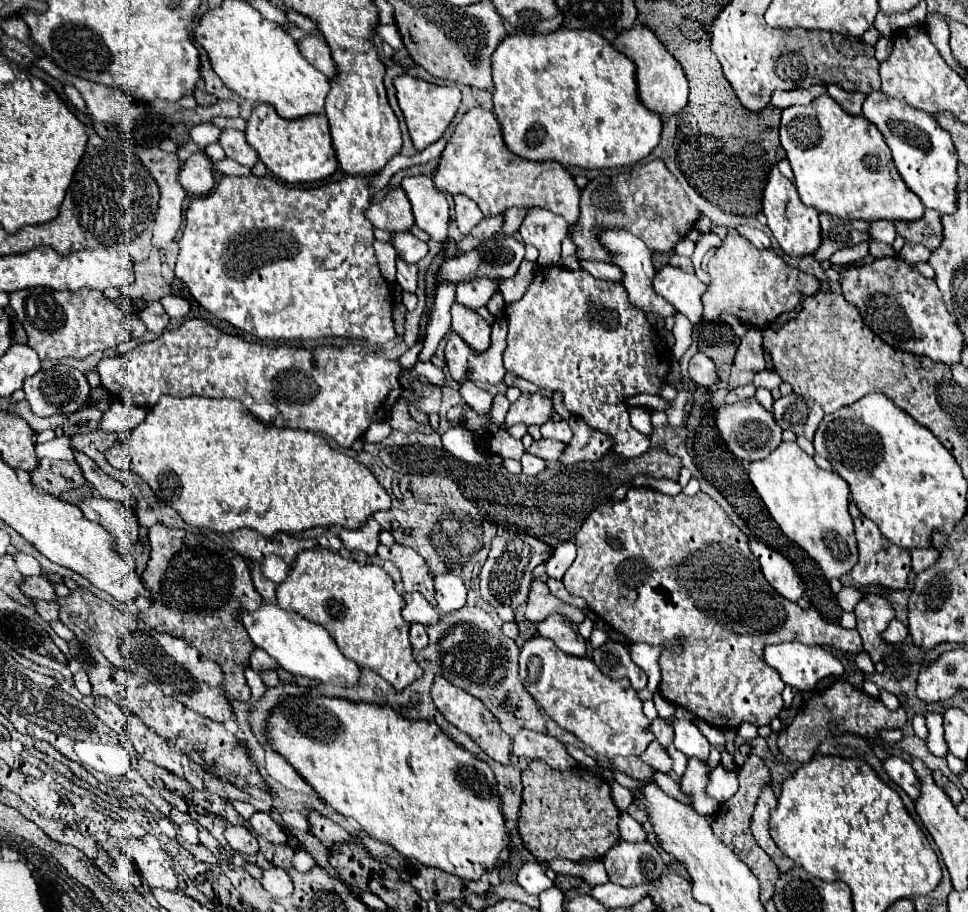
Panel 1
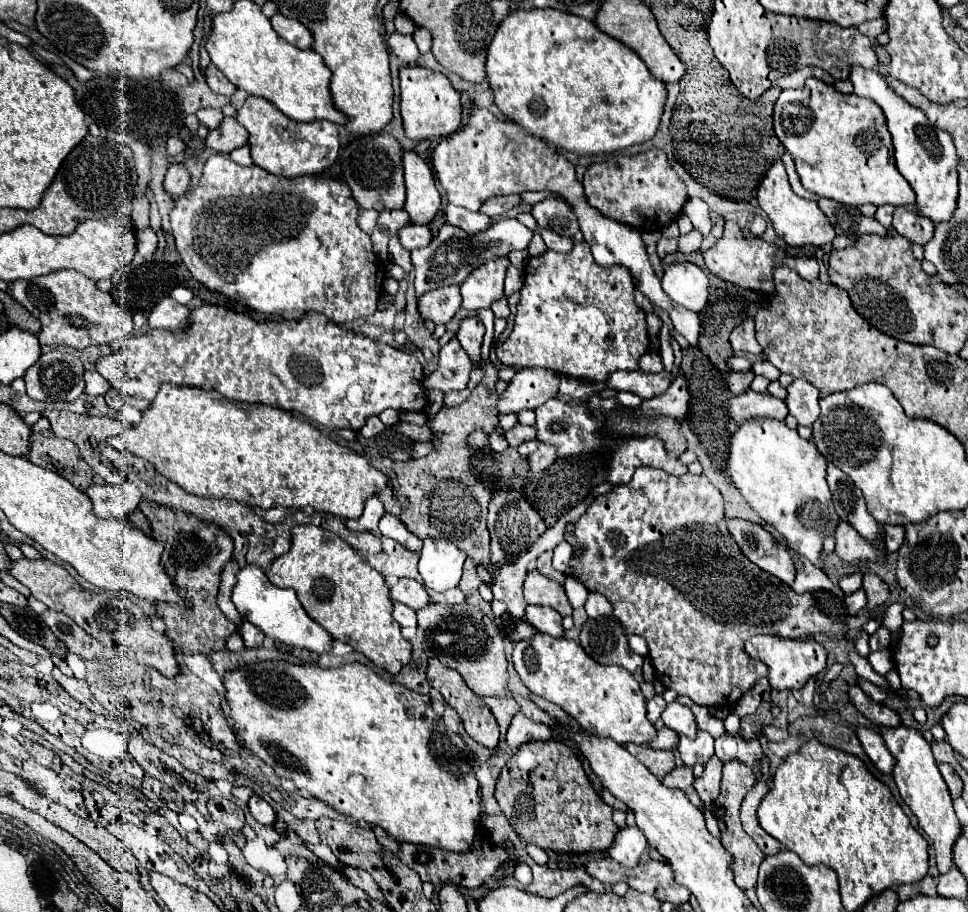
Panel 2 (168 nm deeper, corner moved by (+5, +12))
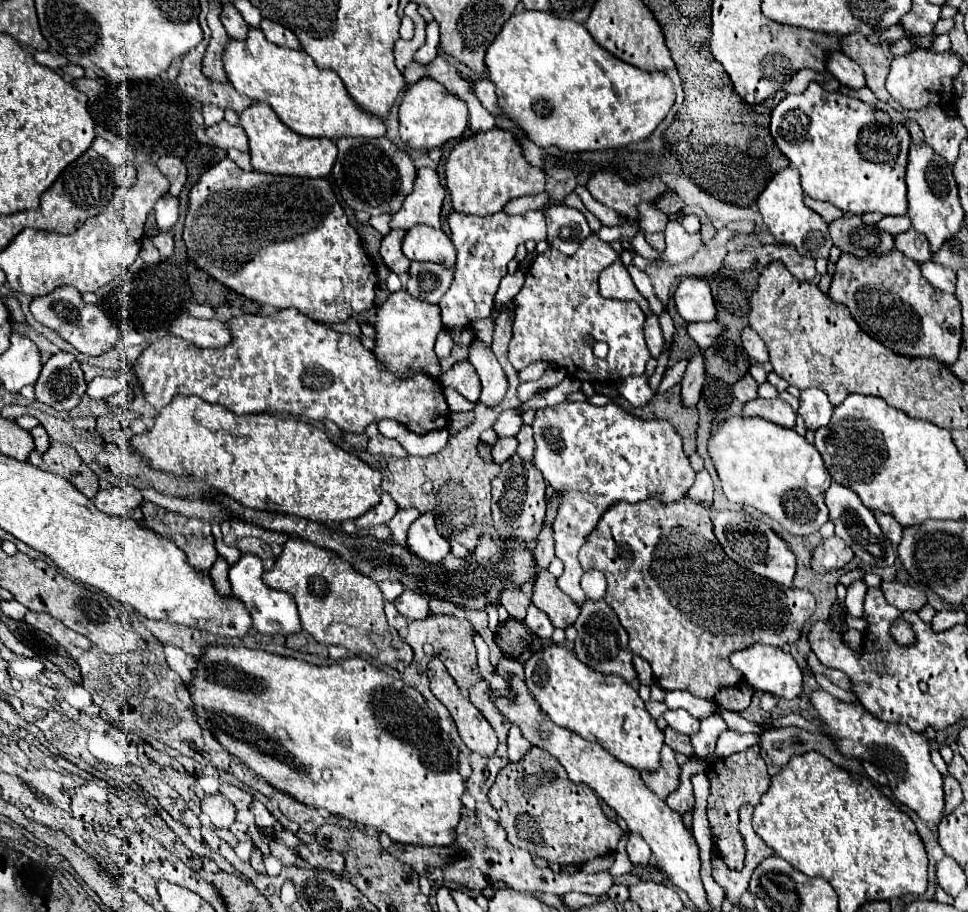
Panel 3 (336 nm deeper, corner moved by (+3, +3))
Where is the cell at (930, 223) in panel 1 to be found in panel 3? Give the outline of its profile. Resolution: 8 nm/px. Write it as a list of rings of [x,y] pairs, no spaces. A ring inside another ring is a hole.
[[[909,228],[907,232],[895,236],[895,248],[899,252],[903,252],[907,258],[913,258],[919,264],[927,262],[931,258],[931,250],[929,250],[927,238],[923,238],[923,234],[919,234],[913,228]]]

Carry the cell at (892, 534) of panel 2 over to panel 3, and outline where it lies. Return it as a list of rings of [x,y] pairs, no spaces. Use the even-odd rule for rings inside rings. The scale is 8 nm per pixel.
[[[871,510],[875,520],[879,522],[883,534],[893,542],[893,544],[899,544],[901,542],[901,530],[903,526],[899,526],[899,522],[895,522],[895,518],[891,514],[879,514],[877,510]]]

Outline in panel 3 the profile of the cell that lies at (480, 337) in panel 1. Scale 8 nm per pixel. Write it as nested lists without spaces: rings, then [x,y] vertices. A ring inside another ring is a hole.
[[[475,340],[475,342],[471,342],[469,362],[475,366],[475,370],[481,378],[481,384],[483,384],[479,402],[489,408],[497,406],[503,400],[503,396],[509,388],[509,382],[507,382],[503,368],[499,366],[495,354],[483,342]]]

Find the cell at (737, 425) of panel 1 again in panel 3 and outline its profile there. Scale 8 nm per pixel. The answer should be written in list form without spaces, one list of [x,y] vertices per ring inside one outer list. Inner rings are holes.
[[[755,398],[755,400],[751,400],[743,406],[743,416],[761,416],[769,422],[775,422],[775,424],[783,426],[783,428],[793,428],[795,426],[795,412],[781,398],[775,398],[775,400]]]

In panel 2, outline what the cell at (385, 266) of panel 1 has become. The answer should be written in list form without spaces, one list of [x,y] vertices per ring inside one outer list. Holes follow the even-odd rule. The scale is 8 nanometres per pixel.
[[[361,211],[359,227],[361,227],[365,233],[373,233],[373,229],[375,229],[375,225],[377,225],[377,217],[379,217],[379,213],[375,213],[375,211]]]

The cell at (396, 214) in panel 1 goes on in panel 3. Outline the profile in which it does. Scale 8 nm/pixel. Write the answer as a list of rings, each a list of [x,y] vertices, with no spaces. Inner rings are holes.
[[[339,138],[337,160],[331,170],[341,198],[353,210],[363,210],[371,216],[395,214],[405,196],[413,190],[417,168],[405,150],[383,138]]]

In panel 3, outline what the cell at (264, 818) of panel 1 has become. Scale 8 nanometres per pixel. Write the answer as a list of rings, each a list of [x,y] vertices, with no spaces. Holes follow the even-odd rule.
[[[253,802],[251,804],[251,812],[253,812],[253,816],[255,816],[255,822],[257,822],[257,826],[261,826],[261,828],[273,828],[275,826],[275,818],[273,818],[273,814],[261,804],[261,802]]]

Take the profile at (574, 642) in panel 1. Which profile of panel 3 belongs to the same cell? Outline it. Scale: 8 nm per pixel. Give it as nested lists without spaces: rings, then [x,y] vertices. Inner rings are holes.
[[[529,606],[527,608],[527,616],[525,616],[525,624],[531,628],[531,632],[533,634],[537,634],[539,638],[543,638],[543,640],[547,640],[547,638],[551,638],[551,634],[553,634],[553,626],[551,626],[551,620],[537,608],[537,606]]]

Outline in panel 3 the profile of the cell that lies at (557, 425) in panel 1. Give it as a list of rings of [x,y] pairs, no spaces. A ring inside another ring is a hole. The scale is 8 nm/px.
[[[561,402],[557,406],[551,406],[551,408],[541,408],[537,410],[535,414],[535,420],[533,420],[533,430],[535,430],[535,454],[533,454],[533,464],[535,468],[543,474],[545,482],[561,494],[561,506],[559,506],[559,512],[557,512],[557,518],[553,522],[553,532],[555,532],[555,556],[559,560],[563,560],[565,564],[565,570],[563,574],[559,576],[559,588],[565,592],[565,594],[571,594],[571,598],[577,602],[577,604],[583,604],[583,600],[587,598],[585,592],[581,590],[581,576],[583,576],[583,568],[579,566],[579,560],[577,560],[577,552],[579,548],[585,544],[587,536],[597,528],[599,524],[599,518],[605,514],[605,510],[617,502],[641,502],[641,500],[647,500],[651,494],[659,494],[659,500],[663,504],[671,504],[671,502],[677,502],[679,498],[683,498],[687,494],[687,490],[693,486],[693,480],[695,480],[695,470],[689,466],[689,458],[685,456],[683,452],[683,444],[681,444],[681,438],[679,434],[675,432],[675,428],[671,426],[669,420],[639,420],[637,416],[625,412],[623,408],[619,408],[617,404],[607,404],[607,406],[591,406],[589,402]]]

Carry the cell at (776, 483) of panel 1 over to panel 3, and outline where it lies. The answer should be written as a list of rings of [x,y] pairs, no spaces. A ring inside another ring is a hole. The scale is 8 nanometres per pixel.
[[[729,416],[719,424],[717,432],[711,434],[709,456],[729,502],[751,506],[799,536],[811,534],[827,522],[825,492],[833,480],[815,446],[795,430],[781,428],[765,418]]]

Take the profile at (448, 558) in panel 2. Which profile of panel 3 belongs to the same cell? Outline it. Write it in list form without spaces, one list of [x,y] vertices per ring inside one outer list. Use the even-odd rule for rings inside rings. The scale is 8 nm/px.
[[[433,510],[423,512],[407,532],[407,546],[425,562],[439,564],[451,550],[447,538],[443,538],[435,526],[437,514]]]

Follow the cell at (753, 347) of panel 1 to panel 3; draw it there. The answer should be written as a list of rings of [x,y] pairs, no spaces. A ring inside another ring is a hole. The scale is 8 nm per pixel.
[[[745,328],[743,334],[741,334],[741,340],[743,340],[743,348],[745,352],[749,354],[749,358],[757,360],[757,362],[769,362],[769,352],[767,352],[767,346],[765,342],[759,338],[759,334],[755,334],[753,328]]]

